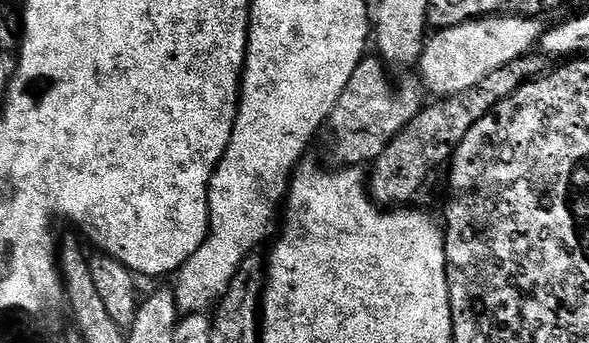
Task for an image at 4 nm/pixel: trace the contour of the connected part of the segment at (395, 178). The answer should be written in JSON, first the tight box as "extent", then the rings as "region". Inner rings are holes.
{"extent":[368,58,544,206],"region":[[[532,58],[513,61],[509,64],[509,67],[503,68],[498,73],[489,74],[488,78],[485,78],[484,82],[480,82],[479,85],[471,86],[468,90],[461,90],[460,93],[451,96],[435,99],[432,102],[435,104],[427,103],[401,134],[379,154],[377,160],[373,161],[374,173],[372,171],[369,173],[368,187],[375,201],[382,206],[409,205],[411,203],[410,199],[429,182],[430,175],[437,168],[445,169],[453,160],[454,151],[458,149],[460,142],[464,142],[464,134],[468,134],[468,130],[472,130],[472,126],[476,126],[476,122],[480,122],[480,118],[488,115],[501,100],[505,100],[515,87],[516,82],[532,80],[543,75],[544,68],[542,68],[541,62],[530,59]]]}

